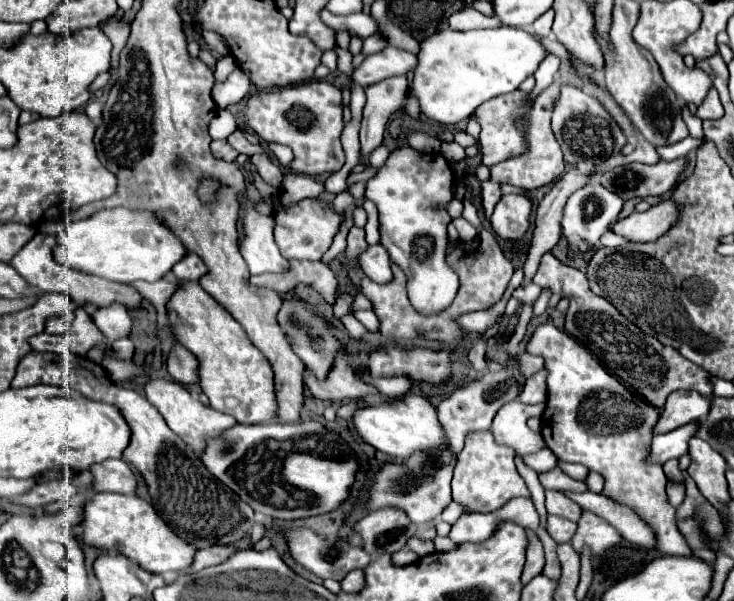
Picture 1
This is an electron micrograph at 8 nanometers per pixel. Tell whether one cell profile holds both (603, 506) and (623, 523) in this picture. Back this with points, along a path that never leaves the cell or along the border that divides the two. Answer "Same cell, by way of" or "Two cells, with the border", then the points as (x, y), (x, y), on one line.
Same cell, by way of (611, 515)

